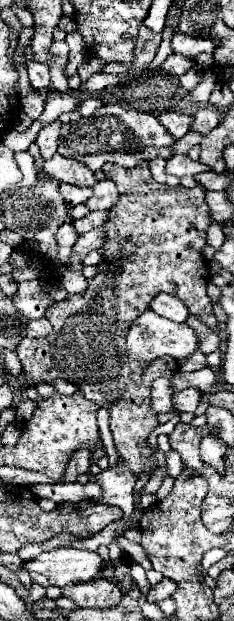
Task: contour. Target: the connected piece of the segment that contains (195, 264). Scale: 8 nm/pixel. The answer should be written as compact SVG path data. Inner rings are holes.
M138 164L136 168L104 166L104 170L116 182L122 198L110 208L110 218L104 226L108 240L102 248L104 260L98 264L100 274L90 280L84 296L68 296L50 306L46 318L54 326L52 334L46 338L26 336L16 348L16 356L22 364L22 376L30 386L64 378L82 386L88 400L108 408L110 430L120 458L140 478L142 474L152 476L156 468L156 448L148 444L150 432L158 426L158 418L150 410L150 380L174 374L178 362L172 356L152 360L142 382L136 384L128 364L128 328L144 308L150 308L156 294L168 292L178 296L191 315L218 332L212 302L206 298L208 264L200 258L200 248L206 246L206 230L214 224L214 218L206 204L206 188L200 188L200 184L194 188L158 184L148 164ZM144 430L148 432L146 440L142 436Z

